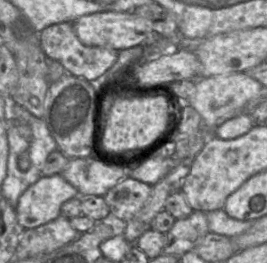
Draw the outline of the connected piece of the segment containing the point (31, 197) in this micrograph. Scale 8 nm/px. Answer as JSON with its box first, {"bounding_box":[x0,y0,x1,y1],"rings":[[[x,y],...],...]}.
{"bounding_box":[17,174,78,229],"rings":[[[61,174],[42,175],[20,195],[17,220],[24,229],[44,225],[61,215],[63,203],[78,196],[78,190]]]}

